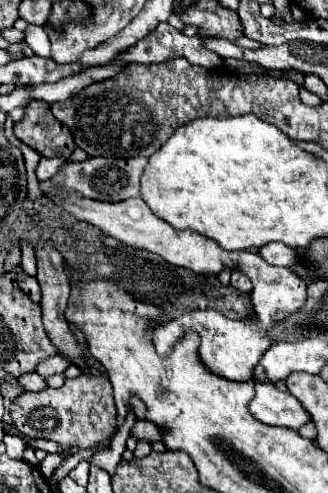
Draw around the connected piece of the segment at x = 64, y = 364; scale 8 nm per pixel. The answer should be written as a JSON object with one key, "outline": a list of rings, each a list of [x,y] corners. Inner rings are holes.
{"outline":[[[55,355],[55,357],[47,357],[45,361],[41,361],[37,373],[43,375],[43,377],[49,377],[49,375],[55,375],[55,373],[65,373],[65,369],[69,367],[71,363],[61,357],[61,355]]]}

